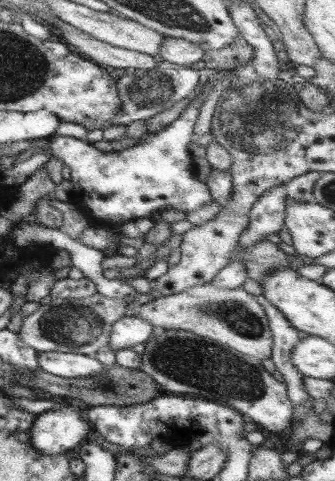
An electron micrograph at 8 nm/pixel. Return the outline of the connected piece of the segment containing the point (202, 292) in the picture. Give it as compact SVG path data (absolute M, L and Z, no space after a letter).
M210 283L194 285L180 293L159 296L142 304L136 317L148 321L154 329L160 327L190 332L237 353L254 357L259 362L268 359L271 354L273 339L266 314L255 296L242 287L216 289Z

